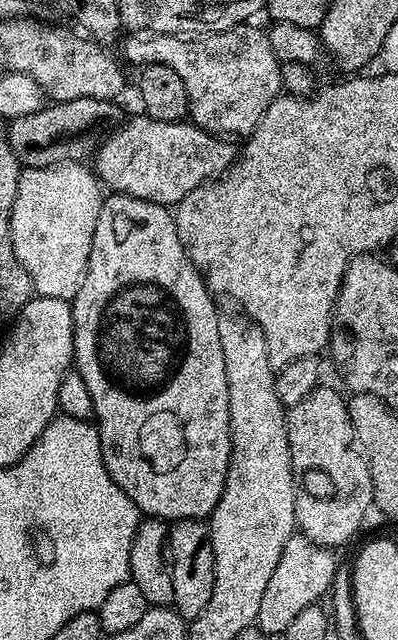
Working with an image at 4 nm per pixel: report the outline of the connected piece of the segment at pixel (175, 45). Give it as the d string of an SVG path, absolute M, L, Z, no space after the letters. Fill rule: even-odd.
M241 25L230 31L220 31L216 35L185 37L183 35L153 35L140 33L136 39L136 59L140 65L170 65L178 77L182 77L182 85L186 85L188 113L191 122L209 131L211 135L247 137L258 125L262 113L282 93L280 85L280 60L270 45L267 34L263 30Z

